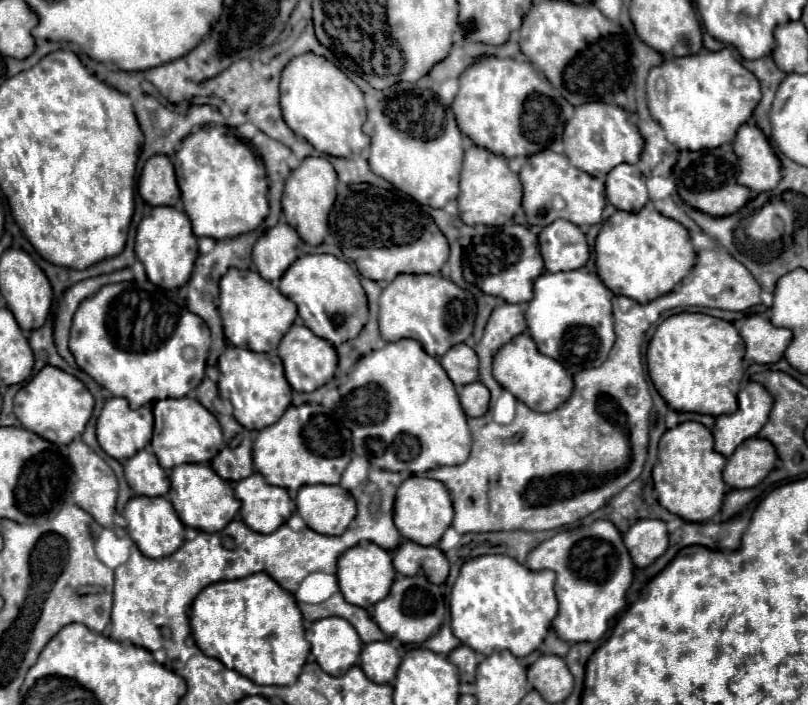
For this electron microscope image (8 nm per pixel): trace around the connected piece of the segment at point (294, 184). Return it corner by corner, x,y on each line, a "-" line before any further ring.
307,157
303,163
291,171
289,179
285,181
283,193
283,215
291,227
299,233
299,237
309,245
321,245
327,231
329,231
329,211
335,203
335,185
337,173
325,157

